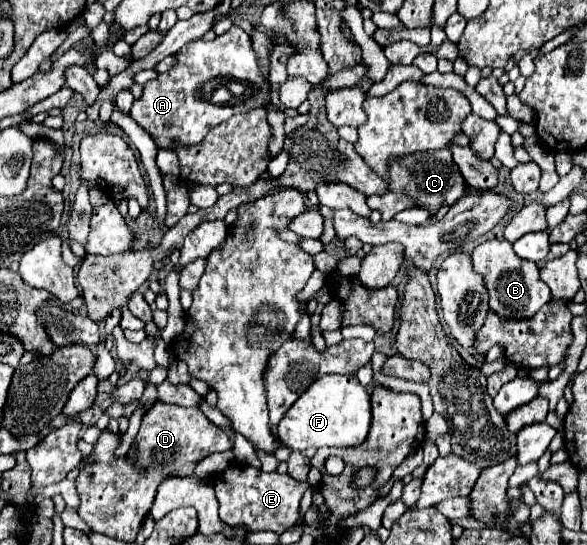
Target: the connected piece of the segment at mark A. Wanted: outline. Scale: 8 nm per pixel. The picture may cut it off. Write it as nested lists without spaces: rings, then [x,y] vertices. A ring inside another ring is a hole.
[[[232,25],[210,43],[194,41],[184,45],[176,55],[176,65],[144,85],[142,97],[134,101],[130,111],[132,119],[164,149],[170,149],[172,139],[184,145],[200,143],[208,129],[236,113],[248,113],[270,101],[272,89],[260,75],[258,55],[254,53],[250,35],[238,25]]]

